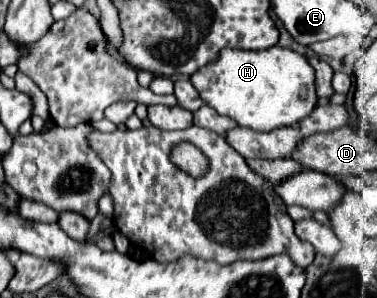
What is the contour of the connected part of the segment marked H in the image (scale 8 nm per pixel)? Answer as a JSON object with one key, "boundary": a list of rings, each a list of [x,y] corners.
{"boundary":[[[274,45],[274,47],[270,47],[268,51],[240,51],[240,49],[224,49],[222,53],[220,53],[220,59],[216,61],[216,63],[210,63],[210,65],[206,65],[206,67],[202,67],[198,73],[194,73],[192,75],[192,85],[198,89],[198,93],[200,93],[200,97],[210,105],[210,107],[214,107],[220,115],[228,115],[228,117],[232,117],[238,125],[240,123],[252,123],[252,125],[256,125],[256,127],[248,127],[248,129],[258,129],[258,131],[272,131],[272,129],[278,129],[278,127],[290,127],[292,123],[300,123],[302,119],[306,119],[306,117],[310,117],[310,113],[314,111],[314,107],[316,107],[316,103],[318,103],[318,95],[316,95],[316,85],[314,85],[314,69],[312,69],[312,65],[308,63],[308,59],[306,57],[302,57],[300,53],[296,53],[296,51],[290,51],[290,49],[282,49],[282,47],[278,47],[278,45]]]}

